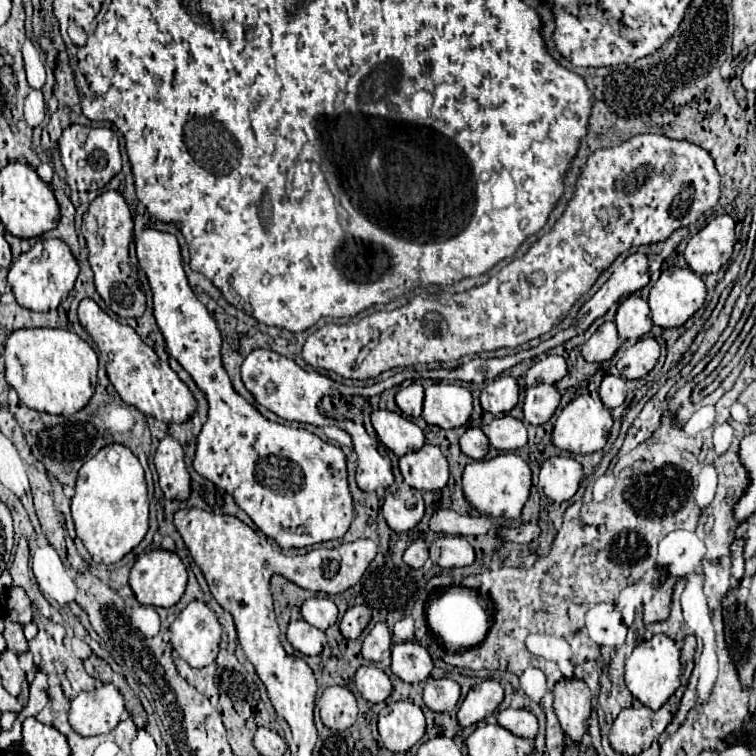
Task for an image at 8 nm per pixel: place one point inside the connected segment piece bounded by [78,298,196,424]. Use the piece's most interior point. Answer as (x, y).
(142, 380)

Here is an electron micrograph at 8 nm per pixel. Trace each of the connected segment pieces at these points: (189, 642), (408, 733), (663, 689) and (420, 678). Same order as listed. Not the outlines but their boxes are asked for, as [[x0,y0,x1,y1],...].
[[170,602,220,666],[378,702,426,752],[626,634,680,710],[392,642,434,684]]

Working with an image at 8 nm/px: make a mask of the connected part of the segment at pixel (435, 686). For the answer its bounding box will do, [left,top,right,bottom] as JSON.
[422,678,460,712]

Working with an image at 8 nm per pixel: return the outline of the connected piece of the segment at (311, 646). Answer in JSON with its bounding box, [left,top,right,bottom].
[288,620,326,656]

